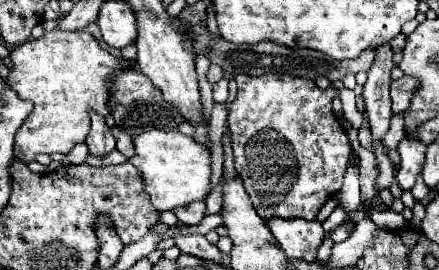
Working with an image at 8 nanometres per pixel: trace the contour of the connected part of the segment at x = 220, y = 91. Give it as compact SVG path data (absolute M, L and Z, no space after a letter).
M223 78L213 85L213 99L215 103L225 103L229 96L228 80Z

